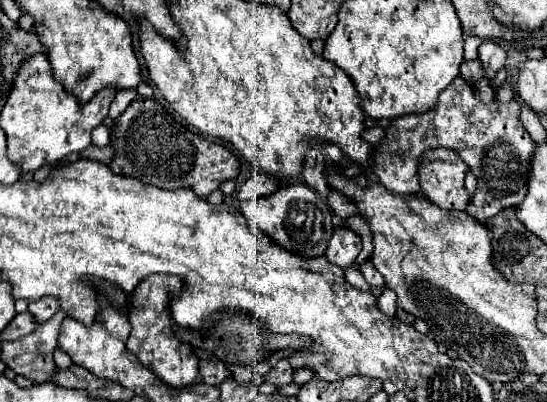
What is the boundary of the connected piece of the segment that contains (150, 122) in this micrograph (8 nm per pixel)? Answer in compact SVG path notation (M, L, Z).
M135 99L115 119L111 145L115 147L115 157L109 163L109 169L115 175L137 177L139 181L161 189L189 187L201 199L217 191L223 181L235 179L239 173L239 161L227 147L201 137L173 119L157 99Z

